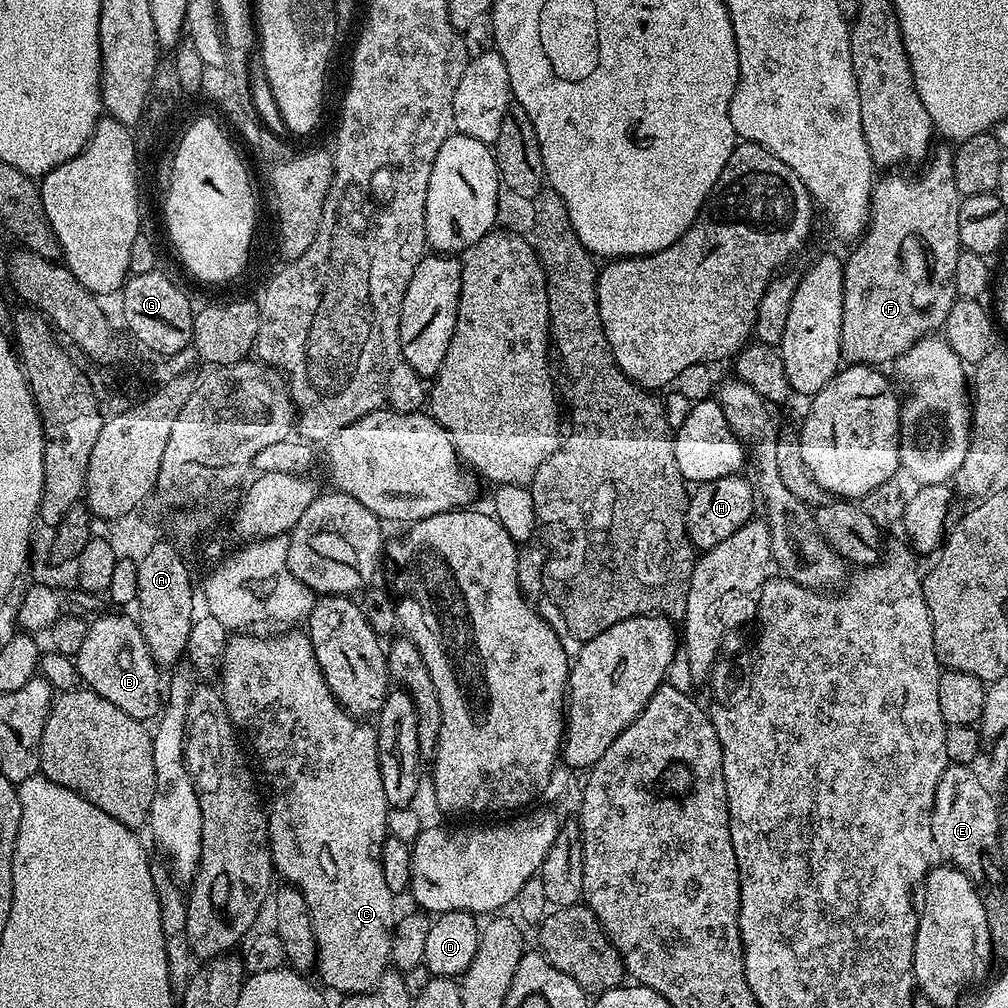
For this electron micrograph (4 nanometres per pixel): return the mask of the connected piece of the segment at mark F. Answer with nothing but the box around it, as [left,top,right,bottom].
[840,147,962,366]

